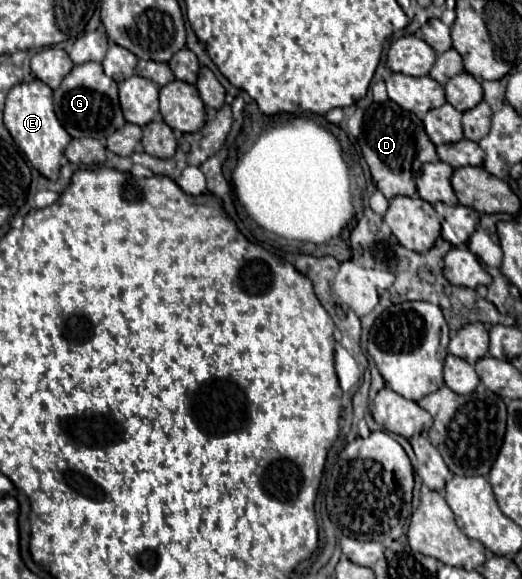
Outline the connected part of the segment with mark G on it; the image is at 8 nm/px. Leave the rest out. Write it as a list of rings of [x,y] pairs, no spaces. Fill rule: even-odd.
[[[82,63],[72,67],[62,85],[54,91],[54,111],[70,137],[94,137],[104,141],[112,131],[126,123],[118,103],[116,81],[102,71],[100,63]]]

